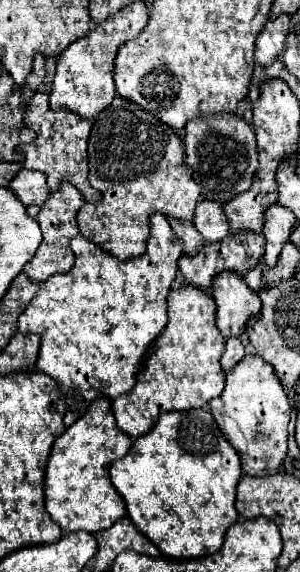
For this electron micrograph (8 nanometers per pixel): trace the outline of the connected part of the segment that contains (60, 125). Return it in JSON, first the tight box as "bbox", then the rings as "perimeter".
{"bbox":[23,92,101,202],"perimeter":[[[37,92],[29,100],[27,114],[25,114],[25,126],[35,132],[35,140],[25,150],[25,162],[23,162],[23,166],[29,168],[29,170],[43,172],[47,176],[47,188],[49,188],[49,192],[57,190],[59,184],[63,180],[67,180],[67,182],[71,182],[85,196],[85,202],[99,202],[101,194],[95,188],[91,188],[88,178],[87,146],[93,122],[87,122],[85,118],[79,118],[79,114],[71,114],[67,110],[53,112],[49,108],[47,94],[39,94]]]}

